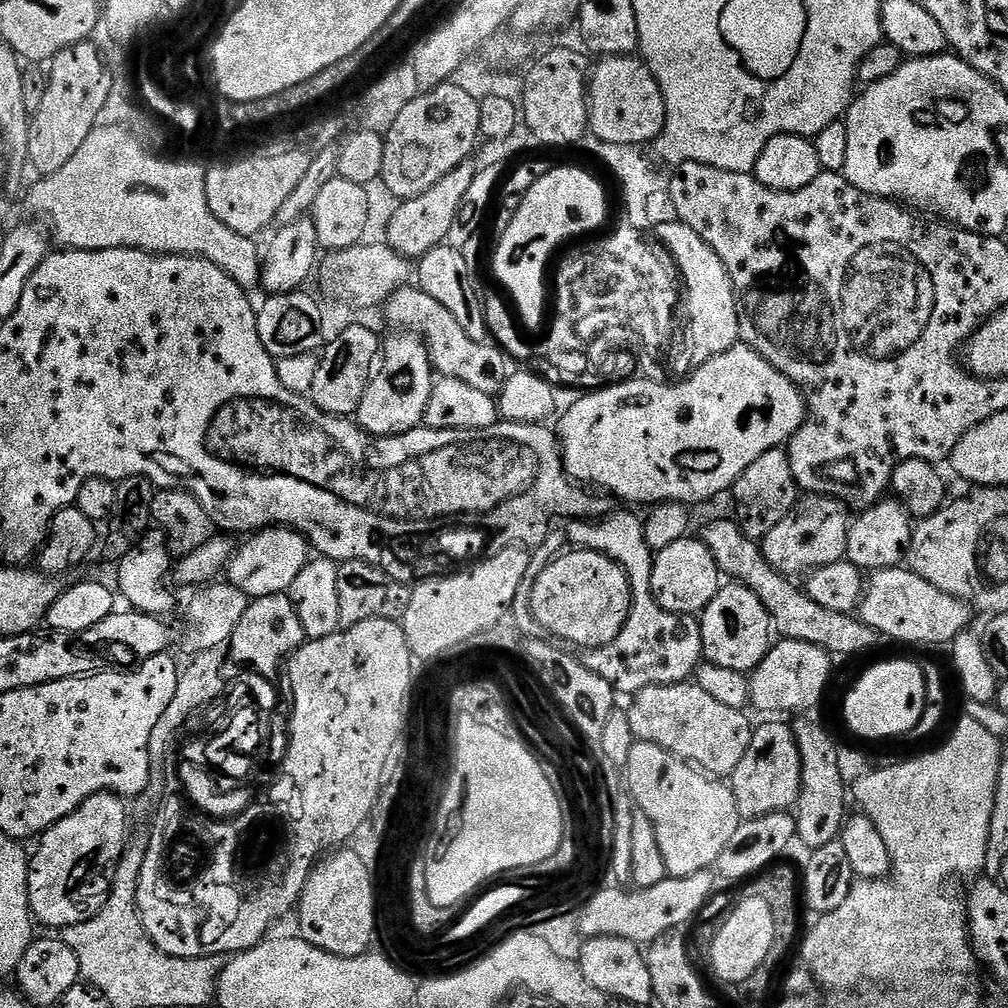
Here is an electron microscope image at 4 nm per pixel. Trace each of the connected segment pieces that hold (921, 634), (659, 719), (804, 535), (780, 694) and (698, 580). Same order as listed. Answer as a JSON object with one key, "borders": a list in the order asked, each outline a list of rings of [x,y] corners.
{"borders":[[[[907,566],[887,568],[871,573],[864,590],[858,616],[872,627],[881,637],[901,640],[904,644],[944,644],[951,645],[952,639],[962,634],[973,623],[974,608],[969,601],[959,600],[938,586],[930,586]]],[[[695,682],[646,686],[646,690],[631,697],[629,704],[626,711],[636,741],[656,743],[713,777],[731,777],[750,746],[754,724],[748,721],[749,713],[710,698]]],[[[801,495],[790,514],[786,514],[786,518],[782,518],[782,522],[764,536],[762,549],[765,560],[774,570],[789,578],[798,577],[799,572],[811,574],[815,568],[830,566],[847,557],[849,523],[850,509],[840,500],[833,496]]],[[[781,639],[779,642],[773,643],[772,647],[769,648],[768,653],[766,654],[766,658],[757,666],[755,672],[751,673],[750,683],[752,685],[752,702],[751,707],[753,709],[757,708],[760,712],[800,712],[796,714],[804,714],[807,708],[812,708],[816,703],[819,702],[820,699],[824,696],[824,691],[828,688],[828,675],[832,672],[832,661],[833,657],[830,653],[824,649],[820,648],[817,644],[811,644],[806,641],[796,641],[796,640],[788,640]]],[[[685,538],[659,549],[650,564],[652,593],[658,606],[680,616],[696,616],[703,612],[722,587],[722,573],[715,555],[700,538],[692,539]]]]}

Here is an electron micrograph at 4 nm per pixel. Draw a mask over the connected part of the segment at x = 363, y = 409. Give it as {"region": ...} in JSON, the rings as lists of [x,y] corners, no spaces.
{"region":[[[393,332],[396,333],[389,340],[383,341],[378,371],[369,380],[360,409],[355,414],[360,427],[369,436],[397,436],[421,427],[424,424],[426,402],[430,402],[434,369],[427,344],[414,332]]]}

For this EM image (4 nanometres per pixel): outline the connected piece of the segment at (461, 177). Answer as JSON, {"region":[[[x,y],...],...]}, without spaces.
{"region":[[[469,158],[450,170],[442,182],[434,182],[426,194],[418,194],[418,198],[399,201],[388,220],[388,236],[386,243],[400,256],[419,258],[430,254],[430,250],[445,243],[450,234],[450,225],[454,223],[454,214],[458,214],[458,206],[462,206],[462,197],[465,196],[470,182],[474,182],[478,171],[475,159]]]}

